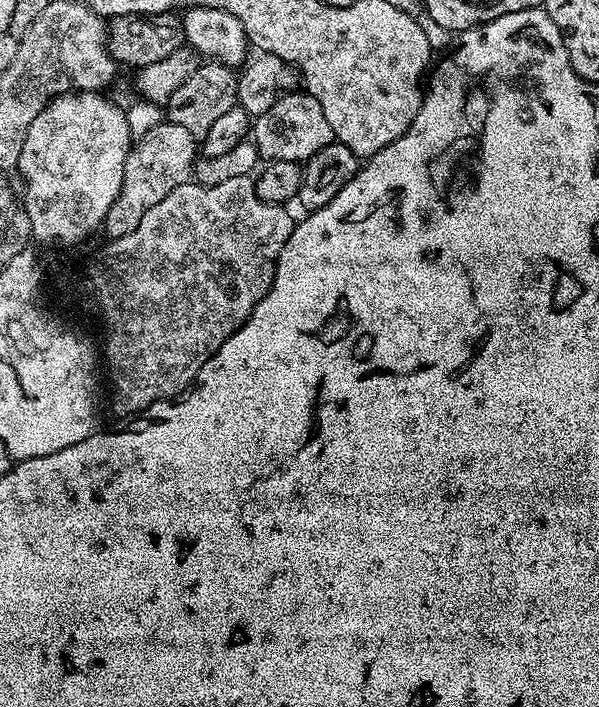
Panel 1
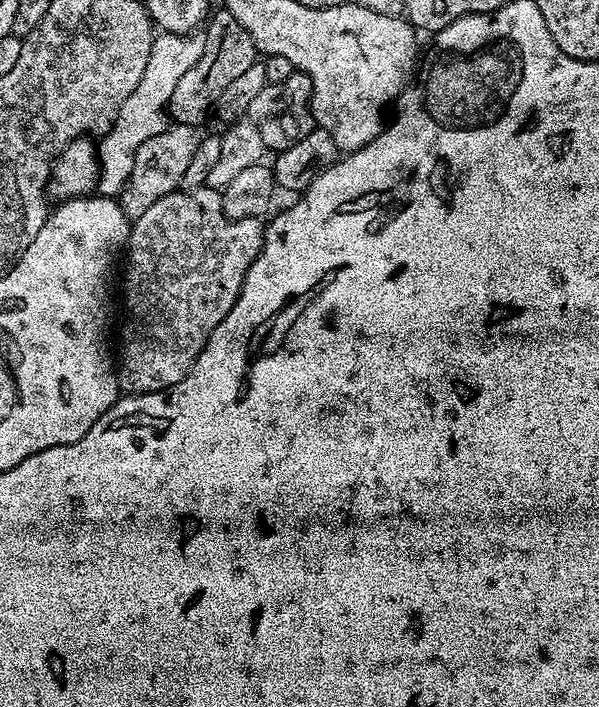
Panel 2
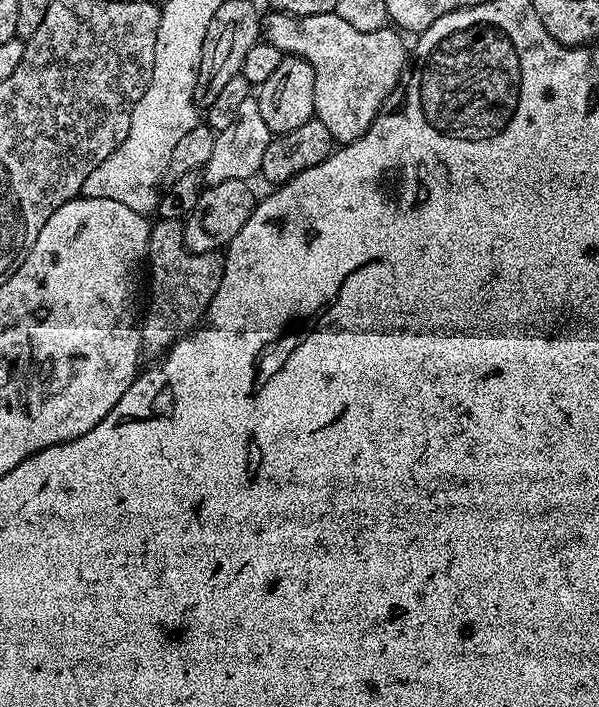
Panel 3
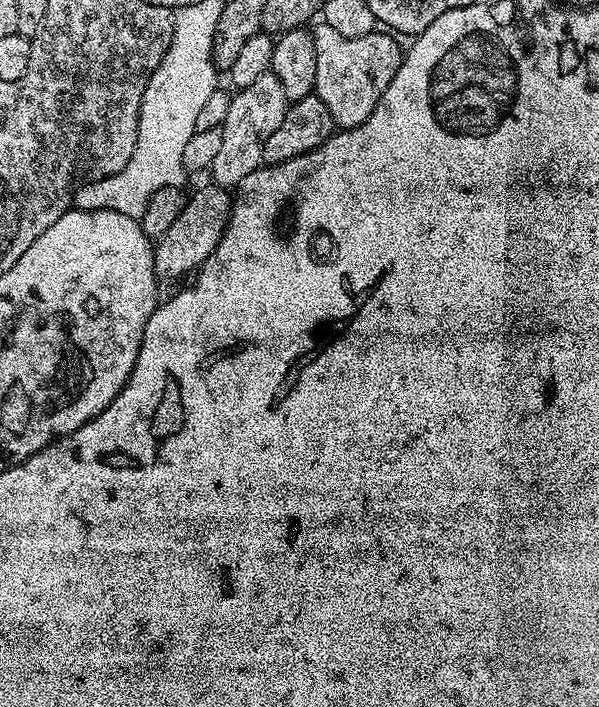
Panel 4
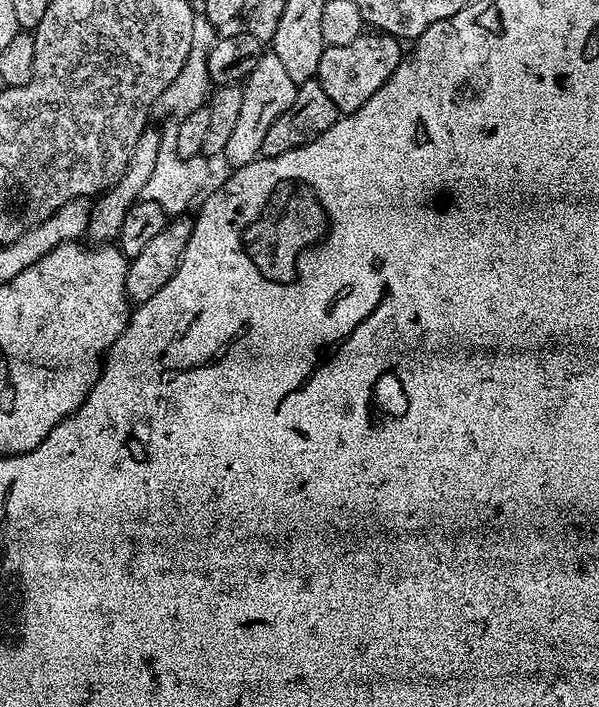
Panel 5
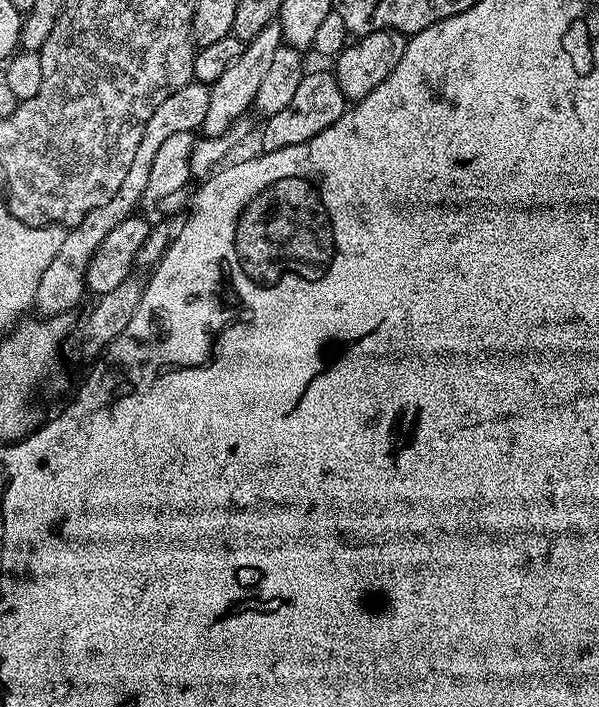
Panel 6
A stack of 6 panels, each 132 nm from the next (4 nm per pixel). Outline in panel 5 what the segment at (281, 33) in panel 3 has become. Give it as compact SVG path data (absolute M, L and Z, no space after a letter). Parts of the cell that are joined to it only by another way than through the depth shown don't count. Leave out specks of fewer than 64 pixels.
M362 34L347 46L327 46L318 62L316 79L342 114L358 110L394 74L402 59L401 41L387 34Z

